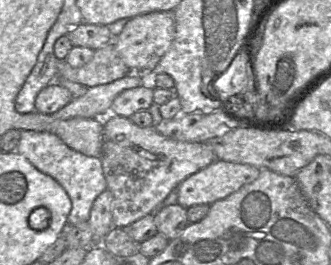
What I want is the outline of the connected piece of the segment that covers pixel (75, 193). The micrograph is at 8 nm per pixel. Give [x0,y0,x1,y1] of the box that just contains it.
[16,130,107,224]

